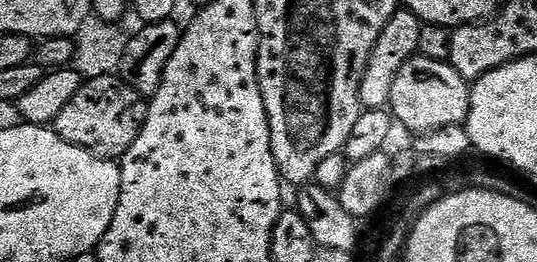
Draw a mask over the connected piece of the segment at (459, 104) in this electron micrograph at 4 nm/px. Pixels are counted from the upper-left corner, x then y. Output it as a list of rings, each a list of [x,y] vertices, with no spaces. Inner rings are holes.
[[[414,56],[407,60],[407,64],[403,64],[403,68],[399,68],[395,84],[391,84],[388,109],[394,119],[400,125],[402,122],[413,136],[424,136],[434,130],[462,125],[469,119],[470,89],[470,79],[463,77],[449,61]]]

